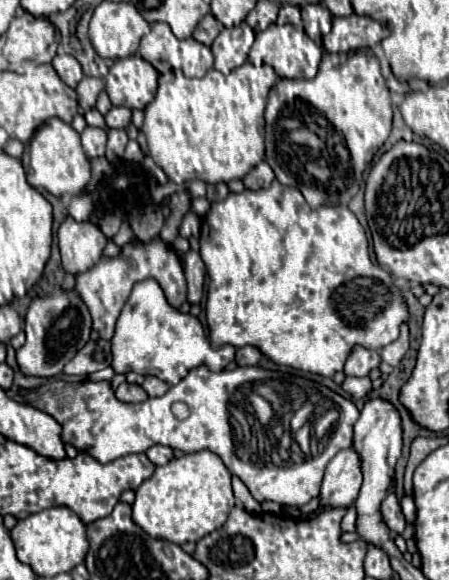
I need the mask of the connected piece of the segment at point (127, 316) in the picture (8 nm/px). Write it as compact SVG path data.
M143 280L139 282L129 300L125 302L121 316L115 326L115 334L111 338L113 352L113 370L117 374L127 374L129 370L139 372L143 376L157 376L169 386L175 386L185 378L185 374L197 366L209 366L209 370L223 370L231 360L235 360L235 346L213 348L205 336L205 330L197 316L183 314L173 308L159 282Z

